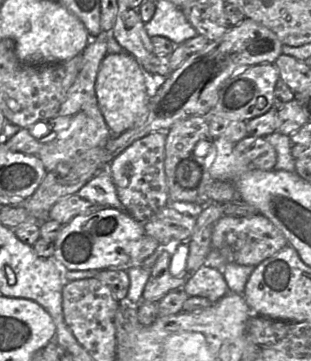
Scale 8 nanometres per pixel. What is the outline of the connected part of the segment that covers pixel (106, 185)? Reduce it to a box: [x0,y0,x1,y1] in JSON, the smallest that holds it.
[77,166,127,212]

